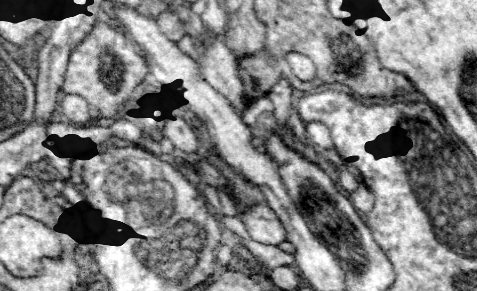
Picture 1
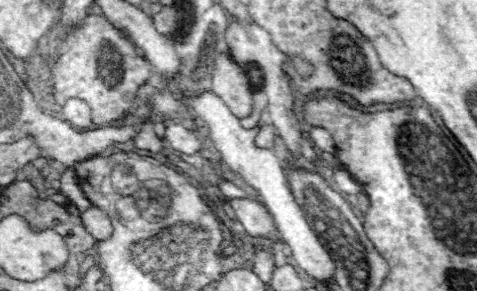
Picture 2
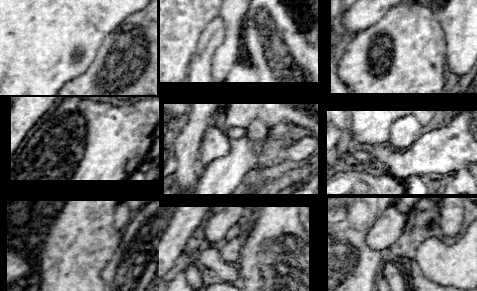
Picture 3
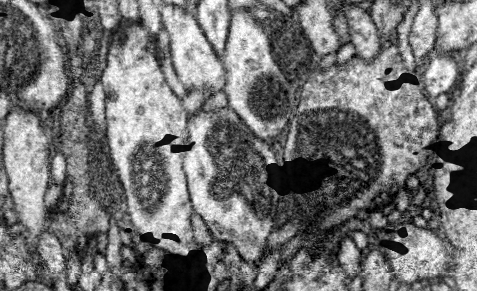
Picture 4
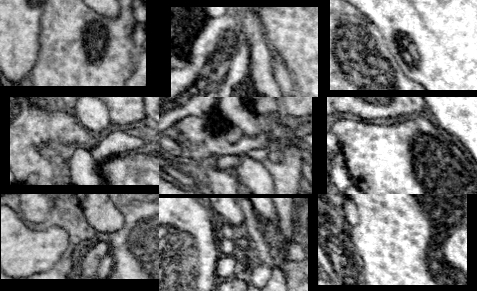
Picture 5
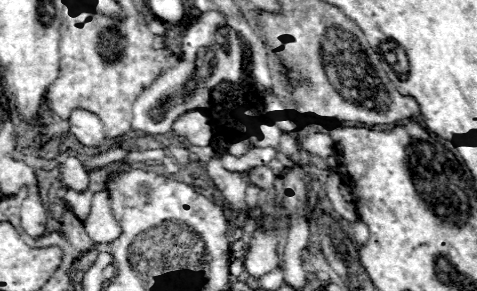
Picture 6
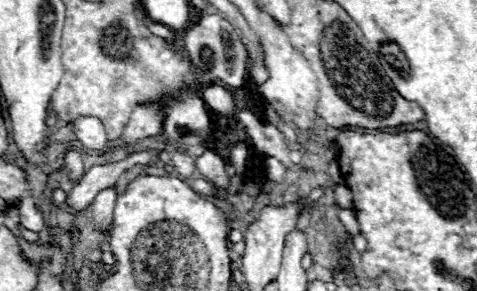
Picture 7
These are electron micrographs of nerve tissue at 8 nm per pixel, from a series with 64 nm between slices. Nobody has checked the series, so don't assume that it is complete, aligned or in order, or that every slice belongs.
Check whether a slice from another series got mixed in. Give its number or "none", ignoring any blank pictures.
4

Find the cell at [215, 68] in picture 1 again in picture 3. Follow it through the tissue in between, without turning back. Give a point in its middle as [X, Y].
[242, 109]

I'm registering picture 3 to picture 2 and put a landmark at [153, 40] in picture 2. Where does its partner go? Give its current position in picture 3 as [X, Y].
[335, 36]

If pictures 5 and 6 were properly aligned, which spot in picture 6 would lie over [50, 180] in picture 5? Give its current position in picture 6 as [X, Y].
[41, 189]

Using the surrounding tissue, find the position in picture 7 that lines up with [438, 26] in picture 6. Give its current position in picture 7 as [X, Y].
[438, 26]

